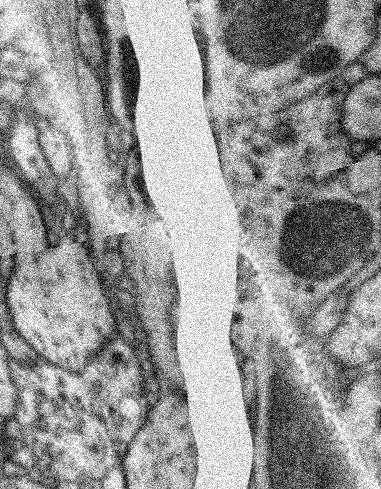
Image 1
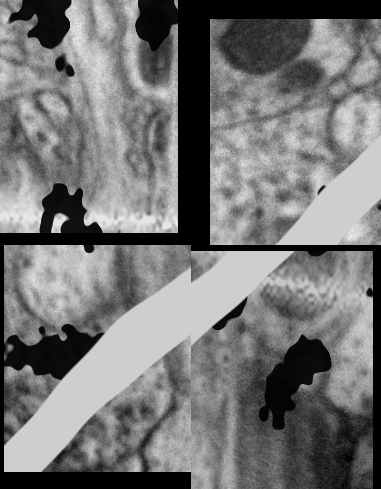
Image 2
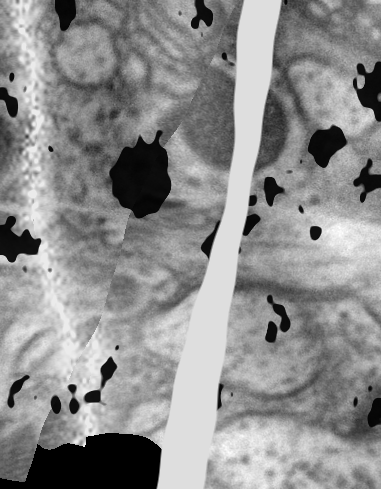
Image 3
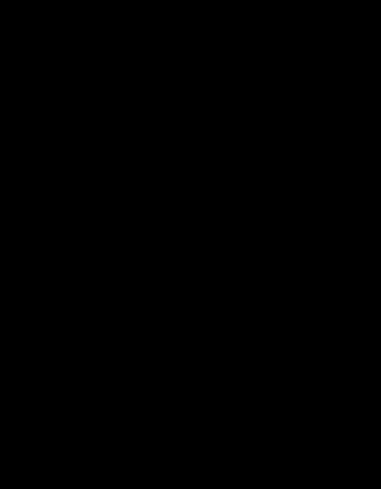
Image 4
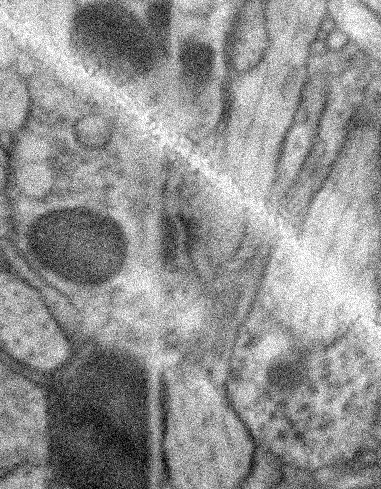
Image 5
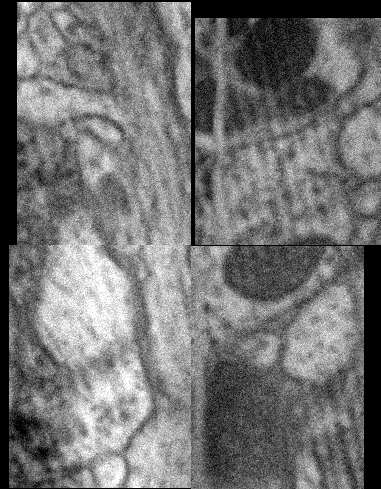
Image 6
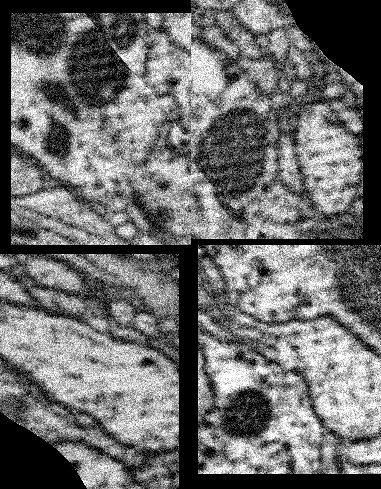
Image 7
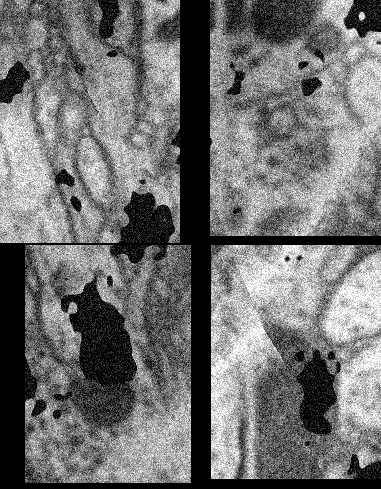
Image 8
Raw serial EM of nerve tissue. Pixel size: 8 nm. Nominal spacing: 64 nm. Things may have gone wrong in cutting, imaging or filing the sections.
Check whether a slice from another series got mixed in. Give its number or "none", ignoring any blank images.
none

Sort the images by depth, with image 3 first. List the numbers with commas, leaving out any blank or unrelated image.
3, 6, 2, 1, 5, 7, 8

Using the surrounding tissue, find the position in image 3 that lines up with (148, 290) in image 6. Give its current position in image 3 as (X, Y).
(245, 279)

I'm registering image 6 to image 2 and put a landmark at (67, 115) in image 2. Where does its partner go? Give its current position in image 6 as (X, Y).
(119, 141)

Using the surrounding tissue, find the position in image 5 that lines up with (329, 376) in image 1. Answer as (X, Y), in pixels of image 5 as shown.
(67, 383)

